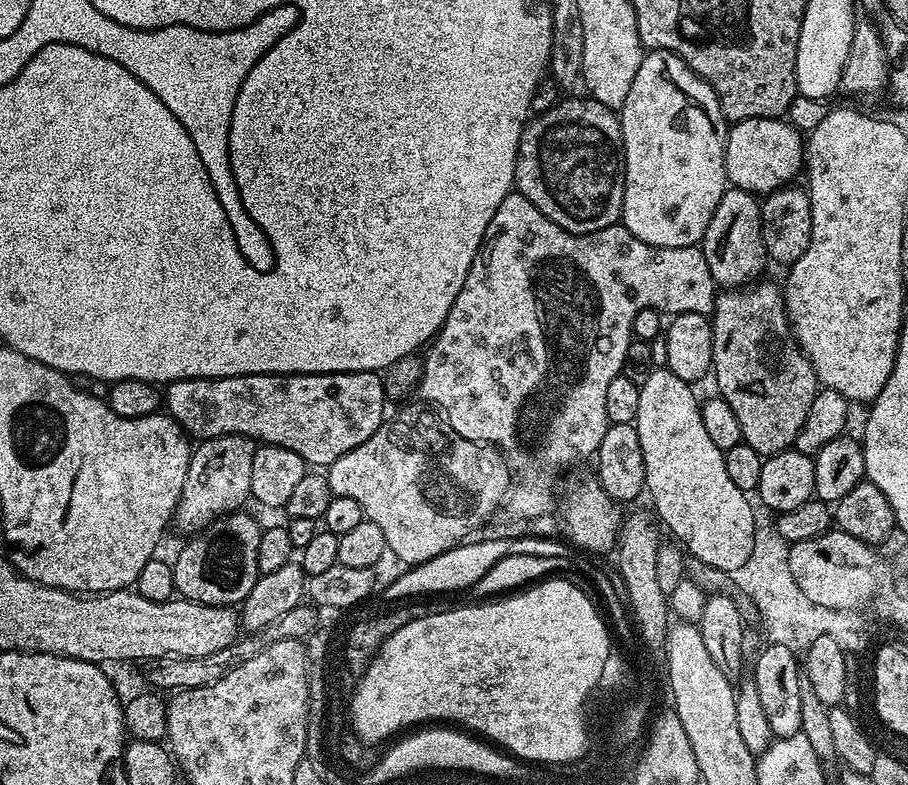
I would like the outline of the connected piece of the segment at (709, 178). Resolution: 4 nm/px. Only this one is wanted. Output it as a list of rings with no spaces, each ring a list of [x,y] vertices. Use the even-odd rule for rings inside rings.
[[[654,48],[645,51],[642,66],[634,74],[630,94],[626,94],[626,102],[618,109],[618,115],[626,166],[624,208],[620,211],[624,228],[650,246],[699,245],[726,187],[724,147],[730,124],[722,114],[716,91],[686,61],[678,58],[678,54]]]

